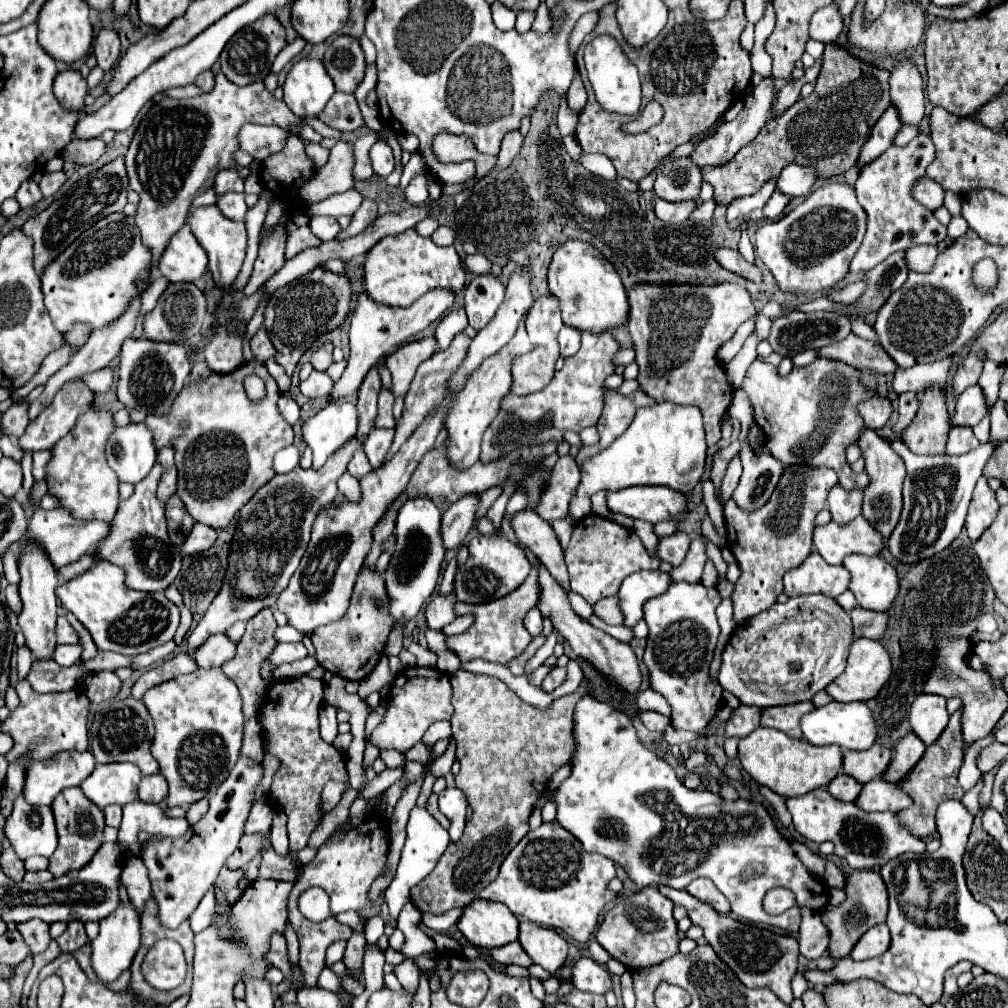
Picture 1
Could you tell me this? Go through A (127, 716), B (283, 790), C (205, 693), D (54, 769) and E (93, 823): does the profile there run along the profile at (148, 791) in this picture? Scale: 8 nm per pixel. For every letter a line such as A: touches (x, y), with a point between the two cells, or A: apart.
A: touches (151, 774)
B: apart
C: touches (167, 785)
D: apart
E: apart

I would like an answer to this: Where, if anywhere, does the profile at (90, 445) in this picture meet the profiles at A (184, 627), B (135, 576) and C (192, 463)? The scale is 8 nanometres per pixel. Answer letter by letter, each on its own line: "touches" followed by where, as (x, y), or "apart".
A: apart
B: touches (116, 511)
C: apart

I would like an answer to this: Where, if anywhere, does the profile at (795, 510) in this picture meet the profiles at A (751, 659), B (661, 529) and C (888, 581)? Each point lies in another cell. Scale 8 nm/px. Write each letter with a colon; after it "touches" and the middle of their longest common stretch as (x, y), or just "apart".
A: touches (756, 614)
B: apart
C: apart

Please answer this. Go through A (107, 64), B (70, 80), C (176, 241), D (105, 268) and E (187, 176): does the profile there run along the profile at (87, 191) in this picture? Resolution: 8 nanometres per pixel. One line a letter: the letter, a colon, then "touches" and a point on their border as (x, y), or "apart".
A: apart
B: apart
C: apart
D: touches (80, 235)
E: touches (126, 173)

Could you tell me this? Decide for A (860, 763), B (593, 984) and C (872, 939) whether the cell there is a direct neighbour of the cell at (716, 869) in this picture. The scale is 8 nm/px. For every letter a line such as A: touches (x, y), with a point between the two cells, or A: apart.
A: apart
B: apart
C: apart

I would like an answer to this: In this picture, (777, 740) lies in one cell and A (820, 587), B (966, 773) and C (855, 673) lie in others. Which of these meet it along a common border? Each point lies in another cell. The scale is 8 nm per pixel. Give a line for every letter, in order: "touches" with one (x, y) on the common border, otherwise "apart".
A: apart
B: apart
C: apart

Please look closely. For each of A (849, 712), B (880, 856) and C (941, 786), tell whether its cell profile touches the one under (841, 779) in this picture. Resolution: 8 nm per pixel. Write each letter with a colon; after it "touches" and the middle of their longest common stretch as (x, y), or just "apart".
A: apart
B: touches (836, 797)
C: apart

